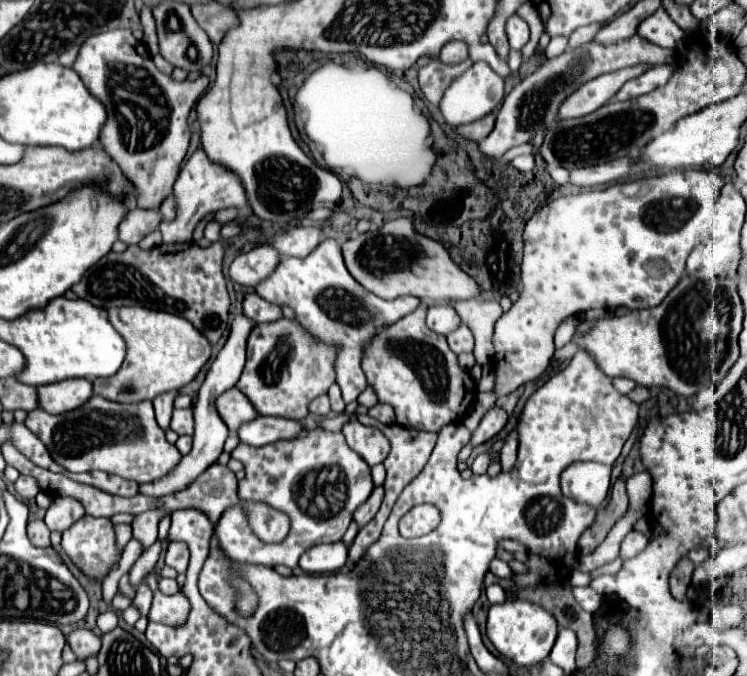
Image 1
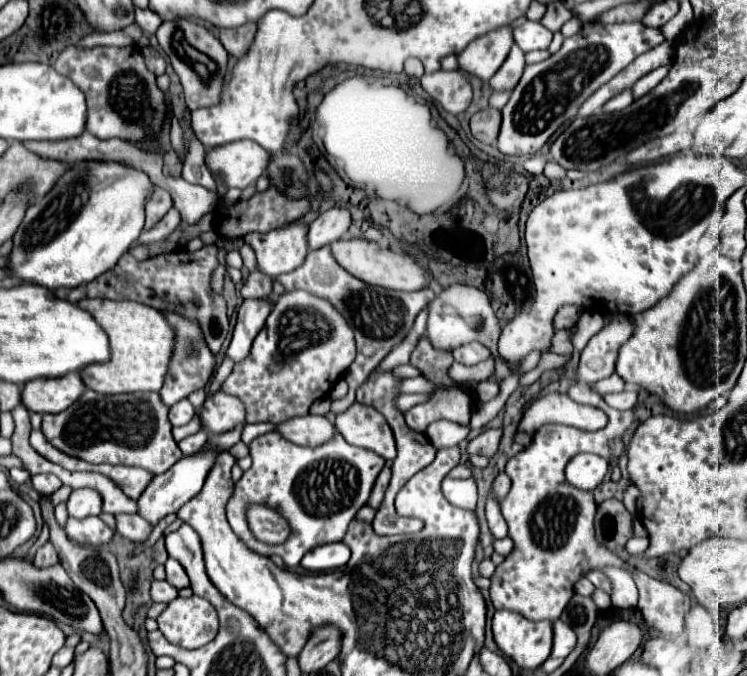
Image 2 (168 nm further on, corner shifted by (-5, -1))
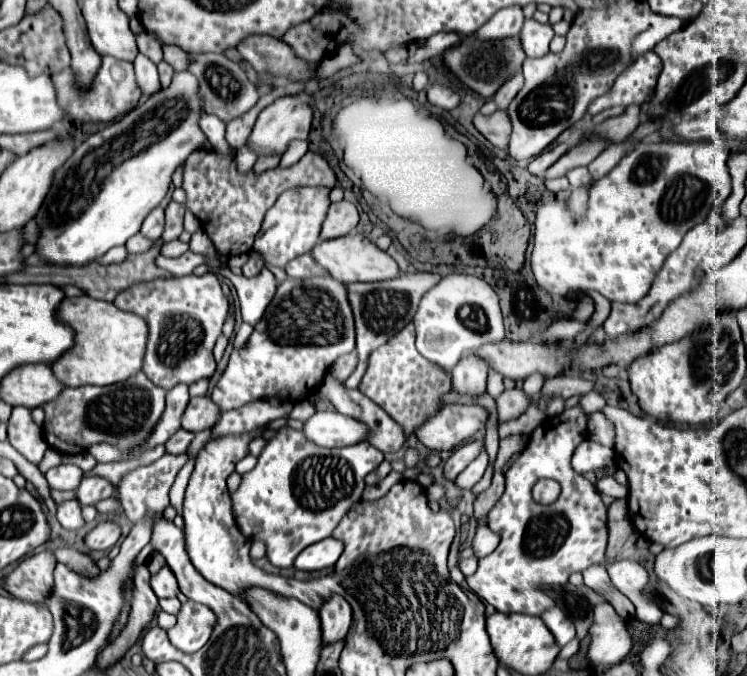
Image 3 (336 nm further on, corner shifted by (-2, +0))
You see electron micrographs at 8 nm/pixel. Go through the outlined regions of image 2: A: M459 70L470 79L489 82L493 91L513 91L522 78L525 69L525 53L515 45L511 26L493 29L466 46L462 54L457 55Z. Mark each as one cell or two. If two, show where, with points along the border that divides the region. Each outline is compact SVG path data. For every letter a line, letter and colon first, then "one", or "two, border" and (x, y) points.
A: two, border (514, 44), (509, 48), (505, 58), (489, 79), (489, 82)

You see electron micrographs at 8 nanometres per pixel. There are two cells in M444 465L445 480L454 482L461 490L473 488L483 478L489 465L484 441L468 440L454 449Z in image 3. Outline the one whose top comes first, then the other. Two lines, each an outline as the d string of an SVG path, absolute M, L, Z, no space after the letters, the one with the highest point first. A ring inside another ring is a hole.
M473 439L468 440L468 442L454 449L444 464L443 476L445 477L445 480L455 483L457 476L469 466L470 462L472 462L484 448L485 445L483 440Z
M484 448L480 451L480 454L470 462L469 466L457 476L455 486L461 488L461 490L473 488L473 486L483 478L488 465L488 454Z

